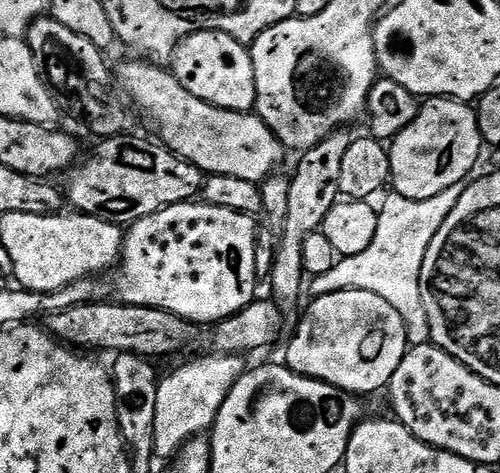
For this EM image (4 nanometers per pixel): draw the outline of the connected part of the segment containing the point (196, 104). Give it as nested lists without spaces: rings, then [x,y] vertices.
[[[144,59],[136,60],[140,61],[128,61],[121,67],[118,85],[132,96],[131,104],[152,120],[153,127],[160,132],[159,140],[167,149],[194,163],[205,175],[234,175],[234,179],[262,183],[279,170],[276,168],[286,150],[255,112],[239,113],[214,107],[198,99],[198,95],[190,95],[167,68]]]

